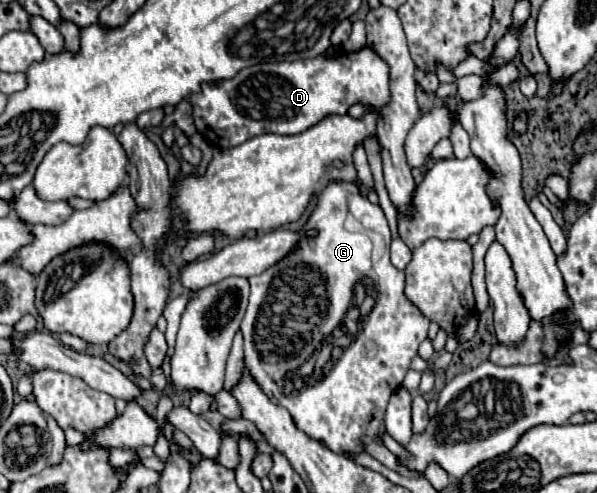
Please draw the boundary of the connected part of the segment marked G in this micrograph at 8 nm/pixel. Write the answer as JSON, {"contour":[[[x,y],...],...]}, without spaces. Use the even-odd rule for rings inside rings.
{"contour":[[[329,183],[329,187],[319,195],[319,199],[317,199],[317,209],[311,213],[311,217],[309,217],[309,221],[307,221],[307,225],[305,225],[303,229],[311,229],[311,227],[315,227],[315,229],[319,231],[319,235],[317,235],[315,239],[305,239],[305,241],[301,241],[299,249],[293,251],[289,257],[285,257],[285,261],[279,261],[277,265],[269,267],[265,273],[261,273],[261,275],[257,275],[257,277],[249,277],[249,285],[251,285],[249,307],[247,307],[247,313],[245,313],[243,323],[241,323],[241,333],[243,333],[243,343],[245,343],[245,367],[249,369],[249,373],[253,373],[253,379],[261,385],[261,389],[265,389],[265,393],[269,393],[271,397],[275,397],[277,405],[283,405],[285,409],[289,409],[289,413],[291,413],[295,425],[297,425],[301,431],[305,431],[309,437],[313,437],[313,439],[321,441],[323,445],[327,445],[331,451],[335,451],[335,453],[339,453],[339,455],[351,459],[351,457],[357,455],[357,453],[365,453],[363,437],[371,437],[371,439],[375,439],[379,445],[383,445],[381,437],[383,437],[383,433],[385,433],[385,421],[383,421],[383,419],[385,419],[387,401],[389,401],[389,397],[393,395],[393,391],[401,387],[403,377],[405,377],[405,373],[407,373],[407,369],[409,369],[409,365],[411,365],[411,359],[417,355],[419,345],[427,339],[429,319],[419,311],[419,307],[417,307],[411,299],[407,299],[407,295],[405,295],[405,273],[399,271],[399,269],[395,269],[395,267],[391,265],[391,261],[389,261],[391,233],[389,233],[389,225],[387,225],[387,219],[385,219],[381,207],[379,207],[379,205],[373,205],[373,203],[369,203],[365,197],[361,197],[361,195],[357,193],[357,185],[355,185],[355,183]],[[363,277],[377,279],[377,299],[375,299],[373,311],[371,311],[371,313],[367,315],[367,319],[365,319],[365,331],[361,331],[361,333],[357,335],[357,339],[355,339],[347,349],[343,349],[341,357],[339,357],[333,365],[329,365],[329,369],[317,367],[317,369],[311,369],[311,371],[309,371],[309,359],[313,361],[313,359],[317,357],[317,353],[319,353],[321,347],[323,347],[323,341],[333,333],[335,327],[339,327],[343,315],[347,313],[347,309],[349,309],[351,303],[353,303],[353,295],[355,295],[355,289],[353,289],[353,287],[355,287],[355,283],[357,283],[359,279],[363,279]]]}

